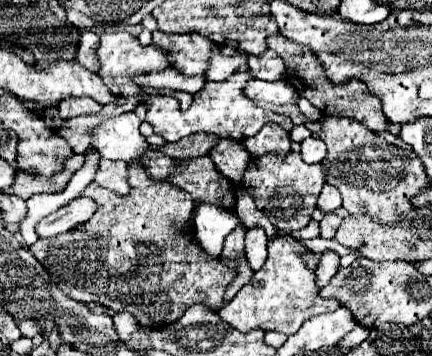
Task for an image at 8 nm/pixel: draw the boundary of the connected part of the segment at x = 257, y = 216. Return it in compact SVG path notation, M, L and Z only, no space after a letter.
M240 188L236 196L235 212L246 228L259 226L266 232L268 239L278 236L278 229L271 224L267 215L257 209L252 196Z

